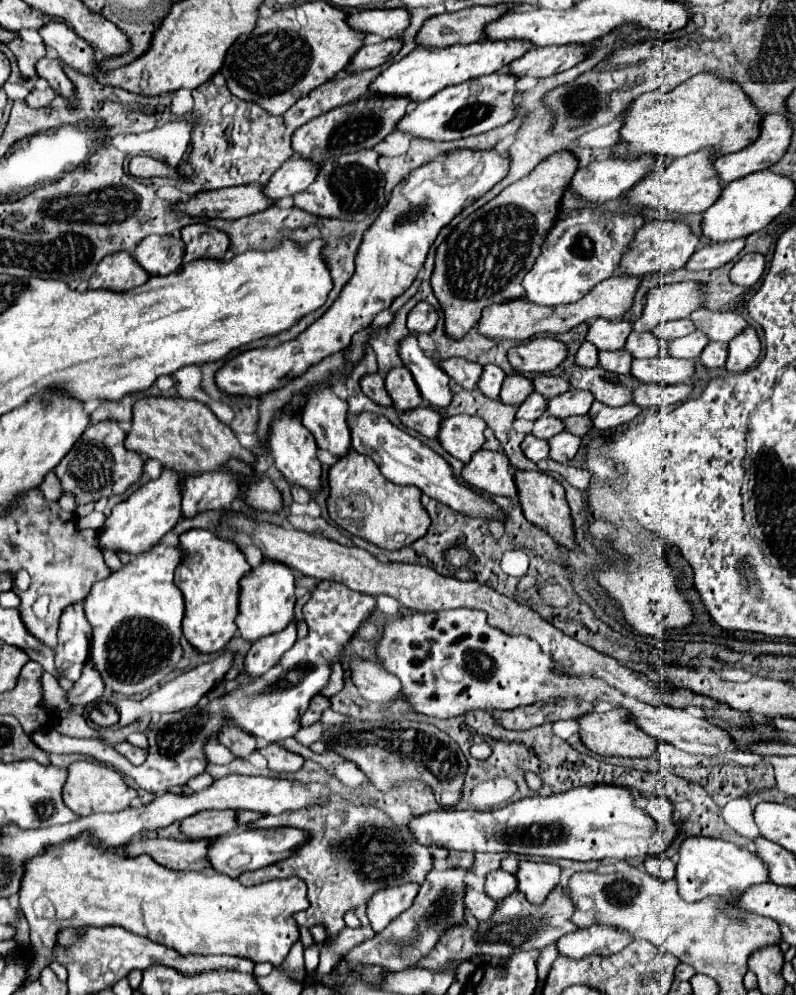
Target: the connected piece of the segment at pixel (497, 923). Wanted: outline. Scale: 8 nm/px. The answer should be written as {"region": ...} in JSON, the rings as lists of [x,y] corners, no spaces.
{"region":[[[563,886],[549,892],[547,900],[543,904],[527,904],[527,898],[523,892],[513,892],[505,900],[497,904],[497,912],[491,916],[489,922],[481,922],[477,930],[469,928],[467,924],[449,928],[445,936],[439,940],[435,950],[425,956],[417,966],[429,968],[429,970],[443,970],[449,966],[457,966],[463,960],[469,960],[475,954],[481,956],[495,956],[495,958],[509,958],[515,952],[521,950],[533,950],[533,948],[547,948],[549,942],[555,942],[561,938],[561,934],[577,932],[579,928],[571,924],[571,900],[563,896]]]}

